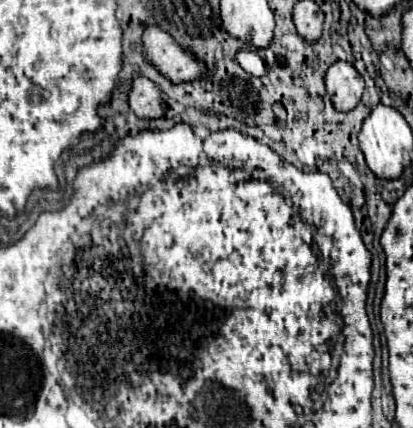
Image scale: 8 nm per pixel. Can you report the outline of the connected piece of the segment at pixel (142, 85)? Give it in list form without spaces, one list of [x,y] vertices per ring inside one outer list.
[[[145,77],[133,79],[133,89],[129,93],[131,111],[139,119],[163,119],[167,117],[167,107],[161,97],[159,85]]]

